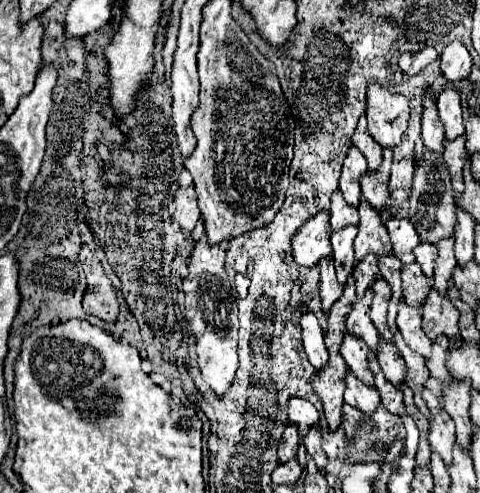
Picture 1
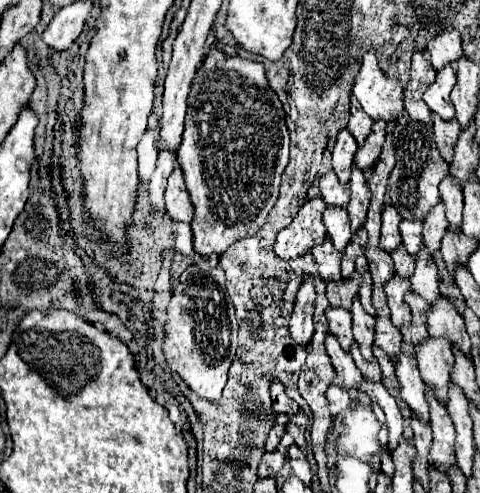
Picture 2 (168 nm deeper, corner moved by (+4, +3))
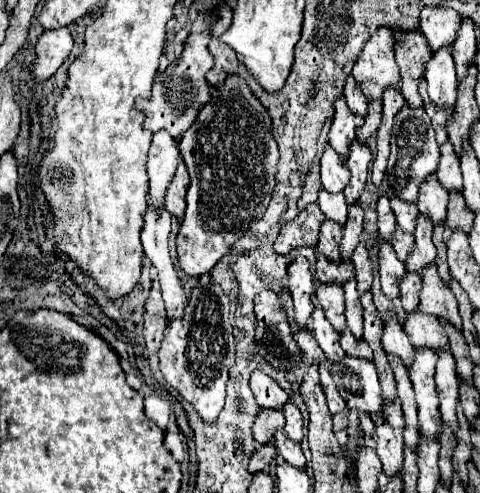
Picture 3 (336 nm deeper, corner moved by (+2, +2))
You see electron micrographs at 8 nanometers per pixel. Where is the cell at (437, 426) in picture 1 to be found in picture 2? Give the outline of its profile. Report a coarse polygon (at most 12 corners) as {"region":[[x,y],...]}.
{"region":[[400,354],[396,376],[404,402],[430,424],[426,384],[416,360]]}

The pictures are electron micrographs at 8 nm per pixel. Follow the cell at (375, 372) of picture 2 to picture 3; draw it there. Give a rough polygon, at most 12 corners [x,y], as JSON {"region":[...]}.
{"region":[[350,329],[340,333],[348,355],[372,359],[368,343],[356,339]]}

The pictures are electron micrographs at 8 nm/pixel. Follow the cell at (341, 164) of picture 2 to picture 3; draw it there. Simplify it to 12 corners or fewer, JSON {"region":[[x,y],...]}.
{"region":[[344,97],[334,101],[330,145],[348,159],[362,117],[352,113]]}

